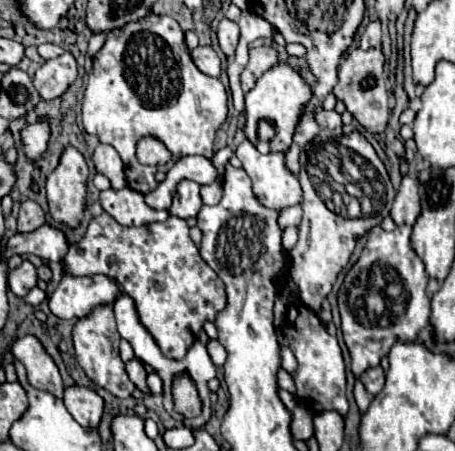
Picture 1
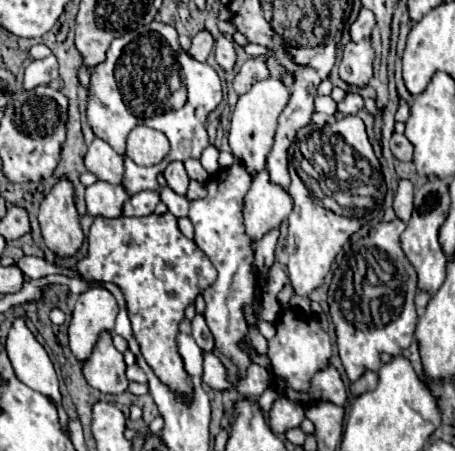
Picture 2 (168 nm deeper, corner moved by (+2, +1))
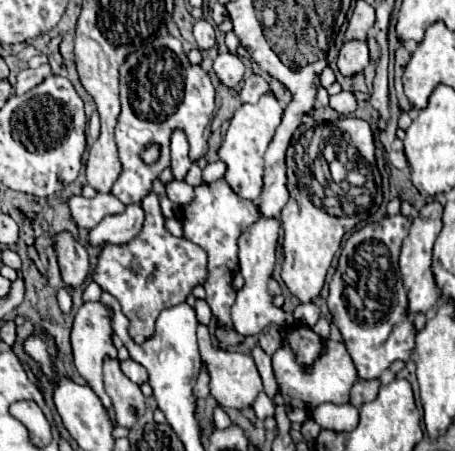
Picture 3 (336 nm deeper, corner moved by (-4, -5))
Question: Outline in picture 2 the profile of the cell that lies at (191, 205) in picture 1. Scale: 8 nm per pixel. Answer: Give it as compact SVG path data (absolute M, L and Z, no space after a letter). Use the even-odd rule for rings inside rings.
M172 162L172 164L168 164L168 168L164 170L164 178L166 178L168 186L170 186L176 194L186 196L190 178L188 178L188 174L186 174L182 162Z

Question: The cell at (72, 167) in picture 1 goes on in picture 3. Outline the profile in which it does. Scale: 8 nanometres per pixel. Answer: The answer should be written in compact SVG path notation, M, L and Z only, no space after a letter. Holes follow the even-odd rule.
M62 232L56 236L56 252L64 286L72 290L82 286L90 270L86 248L78 244L68 232Z

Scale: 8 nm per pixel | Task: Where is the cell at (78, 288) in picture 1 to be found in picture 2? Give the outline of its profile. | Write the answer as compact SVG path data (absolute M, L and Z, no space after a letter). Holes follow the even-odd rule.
M102 286L88 288L78 296L68 328L70 348L78 360L90 356L100 332L114 328L116 312L118 304L114 296Z

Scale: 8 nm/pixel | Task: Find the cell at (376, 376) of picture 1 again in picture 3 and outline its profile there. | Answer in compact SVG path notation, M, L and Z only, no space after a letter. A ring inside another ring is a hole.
M356 380L352 386L352 392L350 392L350 404L360 408L362 404L378 398L378 390L380 390L378 380Z

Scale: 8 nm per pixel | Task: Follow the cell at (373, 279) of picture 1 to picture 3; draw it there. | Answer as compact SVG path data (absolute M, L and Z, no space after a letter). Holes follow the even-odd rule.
M396 214L362 226L346 240L338 258L336 272L330 280L328 308L332 322L340 328L348 354L352 356L358 378L372 380L394 362L408 362L414 350L416 330L408 316L406 290L402 286L402 274L398 268L398 254L402 240L406 238L412 220Z

